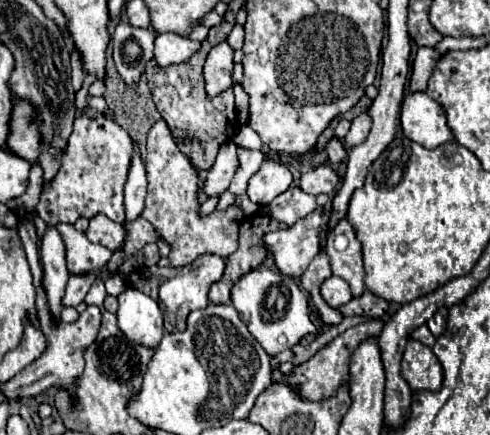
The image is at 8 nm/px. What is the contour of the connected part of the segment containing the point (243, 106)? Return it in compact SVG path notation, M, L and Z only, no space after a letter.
M235 84L233 90L235 90L235 104L237 104L237 118L239 118L241 124L245 124L247 122L247 112L249 112L249 96L243 90L241 84Z

